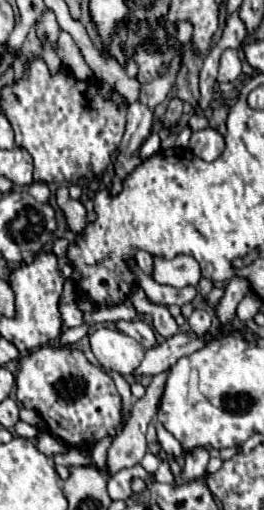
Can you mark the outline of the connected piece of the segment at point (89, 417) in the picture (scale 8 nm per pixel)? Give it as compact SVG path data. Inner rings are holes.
M42 346L36 352L20 358L18 364L20 368L16 372L16 400L24 408L38 412L54 436L62 438L70 446L88 446L102 440L104 436L116 436L116 424L122 418L120 394L108 372L96 364L90 364L80 350L70 346Z

